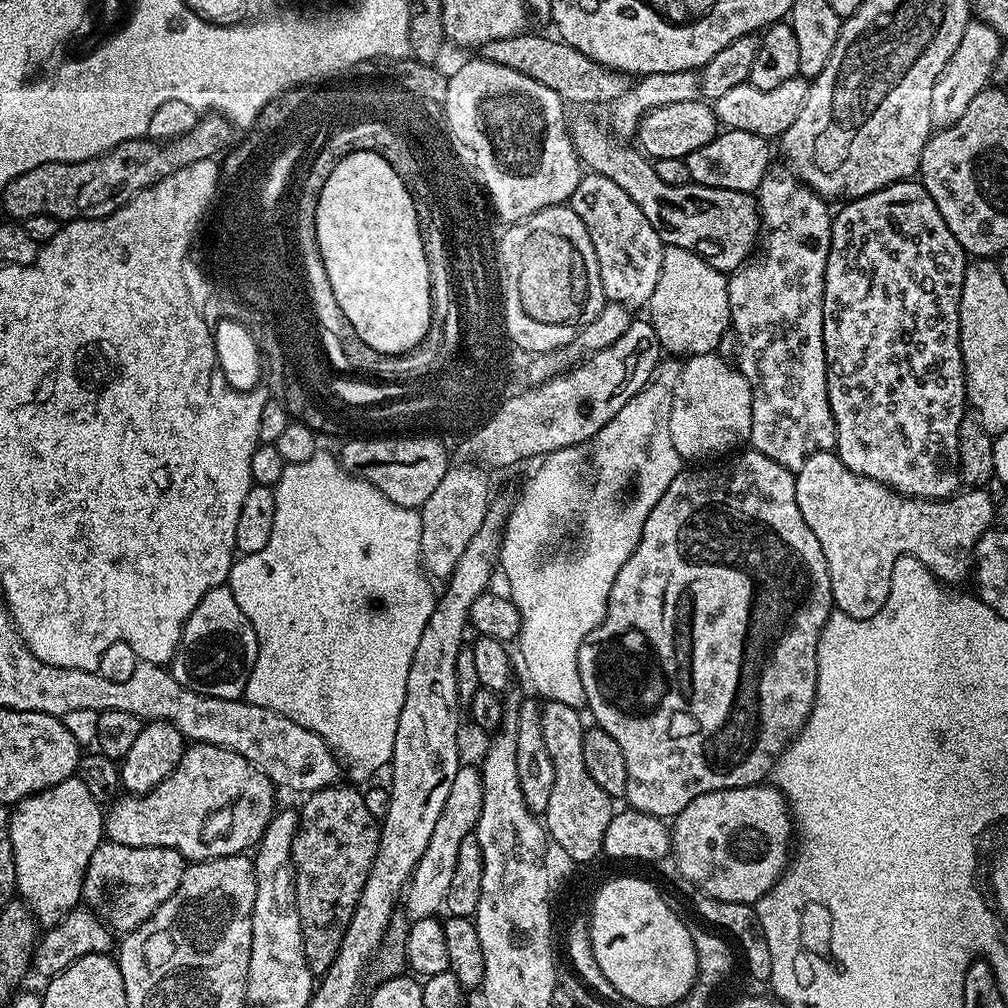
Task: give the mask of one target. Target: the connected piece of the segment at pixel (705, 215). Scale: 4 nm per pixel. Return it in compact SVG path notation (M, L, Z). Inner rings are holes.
M572 116L568 121L568 133L574 142L576 155L589 173L610 178L631 200L638 210L646 214L650 226L666 246L681 247L701 256L716 271L731 274L753 259L762 236L760 206L751 192L718 190L710 186L693 184L670 186L658 178L655 163L645 156L639 147L625 142L621 137L604 128L588 116Z

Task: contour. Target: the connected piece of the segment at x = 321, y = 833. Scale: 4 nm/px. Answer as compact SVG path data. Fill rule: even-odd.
M340 787L323 788L305 799L308 801L305 802L304 808L299 809L300 830L296 833L296 841L292 847L292 869L296 872L296 901L302 926L304 953L312 975L316 978L330 970L342 946L342 938L350 926L350 918L354 918L362 886L366 886L366 878L370 874L370 866L374 862L380 841L380 824L370 814L370 810L366 810L363 791L359 787Z

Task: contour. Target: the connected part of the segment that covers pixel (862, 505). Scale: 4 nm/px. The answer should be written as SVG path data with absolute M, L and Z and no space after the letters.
M835 451L815 452L813 456L806 458L802 470L795 473L795 478L798 510L802 510L802 518L806 518L806 526L810 526L810 530L814 530L814 538L818 538L818 546L822 546L822 554L826 554L826 566L830 570L830 590L832 591L832 603L835 611L844 612L847 616L855 620L874 618L874 614L878 614L878 610L882 610L882 606L886 606L886 598L890 594L892 561L897 560L899 556L913 556L914 558L918 558L918 562L922 562L922 566L926 566L938 579L949 586L959 585L959 580L964 580L967 576L969 579L970 569L974 564L976 544L994 524L996 505L992 504L987 491L983 487L969 487L967 489L968 493L965 491L963 494L950 496L946 500L918 500L914 496L901 496L899 492L894 491L893 488L887 488L884 484L879 484L877 480L871 480L865 476L854 474L854 470L847 468L840 460L840 457L836 455Z

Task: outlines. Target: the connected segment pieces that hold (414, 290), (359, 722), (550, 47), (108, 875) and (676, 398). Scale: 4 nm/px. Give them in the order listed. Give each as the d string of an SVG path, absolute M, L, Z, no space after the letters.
M370 150L346 154L346 158L336 163L315 197L314 213L326 278L330 278L330 290L334 290L334 298L350 326L360 328L360 336L368 340L373 350L387 356L402 356L411 348L417 348L426 338L432 317L430 270L412 193L390 162Z
M318 450L306 462L298 464L285 464L282 470L282 478L274 486L276 494L276 505L274 506L274 530L270 533L270 542L266 542L266 546L262 546L262 550L250 552L241 555L235 561L228 575L226 587L234 594L234 602L238 602L238 606L242 609L242 614L246 614L246 618L250 618L250 622L254 626L254 634L258 638L258 658L254 662L254 670L250 670L250 678L246 682L246 690L243 699L254 706L262 706L266 710L274 710L278 714L282 714L286 718L290 718L290 722L298 722L298 726L306 726L306 730L310 730L314 734L318 734L328 744L329 748L336 753L337 757L349 760L354 767L360 772L376 772L379 768L387 769L392 762L394 754L394 734L398 734L398 714L402 714L402 702L406 702L406 678L410 678L410 666L414 662L414 650L418 650L418 638L422 638L422 630L426 630L426 622L430 622L430 614L434 614L434 606L438 599L437 593L432 593L433 581L425 573L425 568L421 563L422 554L422 522L420 521L420 513L414 508L403 508L396 505L386 498L385 494L380 493L370 482L361 480L356 476L352 476L335 455L332 456L324 450Z
M528 35L498 38L494 42L483 45L483 59L494 62L498 66L510 66L510 70L518 70L518 74L526 74L526 78L534 78L534 82L542 82L542 86L554 90L554 94L558 94L561 100L569 105L605 104L605 106L611 106L622 97L622 94L626 94L634 83L633 77L627 72L607 68L594 62L594 58L586 58L582 50L574 50L574 46L570 46L564 40Z
M101 842L84 875L83 899L89 900L87 903L113 933L127 934L142 927L178 890L185 867L186 861L177 848L135 848Z
M711 351L691 355L681 367L679 386L672 399L670 436L683 461L714 460L723 457L725 451L733 453L749 441L753 394L745 376L727 362L723 355Z

